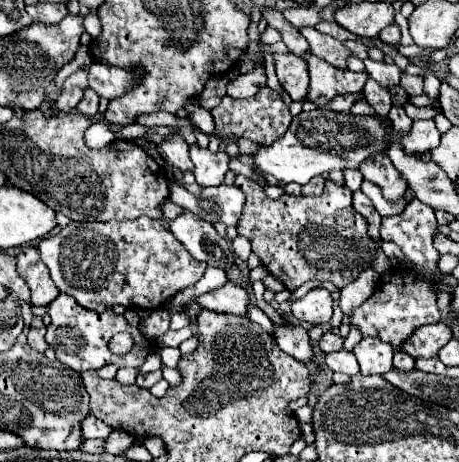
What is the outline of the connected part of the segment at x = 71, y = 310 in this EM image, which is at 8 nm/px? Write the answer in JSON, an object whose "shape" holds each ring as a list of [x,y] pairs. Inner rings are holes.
{"shape":[[[60,294],[56,300],[48,304],[48,316],[52,318],[46,334],[48,346],[56,352],[56,358],[66,364],[68,368],[76,372],[86,372],[86,370],[100,370],[106,364],[116,364],[118,368],[122,366],[132,366],[140,368],[154,348],[154,342],[148,342],[138,328],[128,326],[122,316],[116,316],[112,310],[106,310],[102,314],[96,314],[92,310],[84,310],[74,298],[68,298],[68,294]],[[118,332],[128,332],[134,338],[134,346],[126,354],[114,354],[110,350],[110,340]]]}

